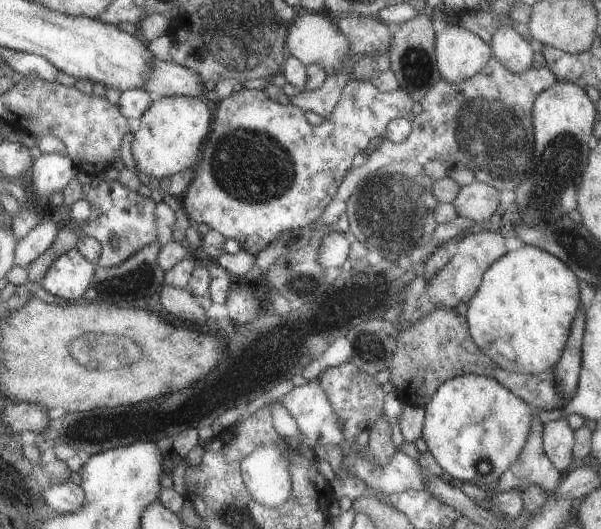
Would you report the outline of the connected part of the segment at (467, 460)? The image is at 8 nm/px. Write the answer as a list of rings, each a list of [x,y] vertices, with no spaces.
[[[462,374],[442,382],[424,406],[421,437],[427,452],[442,470],[443,478],[458,485],[470,483],[484,488],[497,482],[520,455],[533,420],[532,408],[488,376]]]

